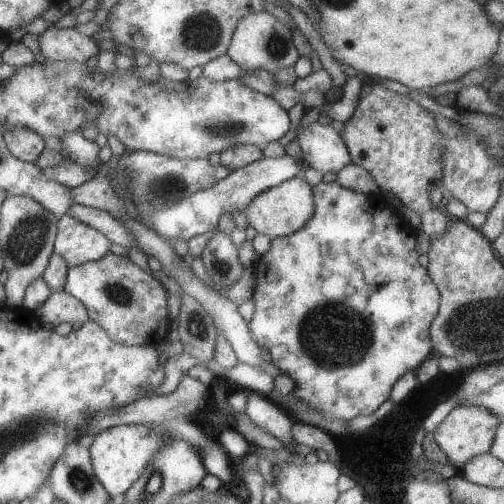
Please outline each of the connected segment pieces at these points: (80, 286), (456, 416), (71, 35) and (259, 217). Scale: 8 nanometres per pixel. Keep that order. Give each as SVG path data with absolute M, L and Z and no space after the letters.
M111 252L98 262L92 261L69 267L63 290L82 302L88 311L89 320L102 326L106 330L106 334L110 334L110 338L118 344L128 346L150 344L150 346L160 349L168 339L172 324L167 302L169 292L151 271L146 272L146 270L136 265L130 257L116 255Z
M457 406L433 431L438 446L448 456L450 463L459 470L475 456L490 452L500 420L490 410L478 406Z
M49 24L38 36L38 44L40 52L52 62L86 62L100 52L97 41L75 27L57 29Z
M294 177L256 196L244 213L247 215L247 222L252 228L273 239L298 232L303 226L306 226L306 222L310 222L310 218L314 218L315 210L312 187L306 179Z

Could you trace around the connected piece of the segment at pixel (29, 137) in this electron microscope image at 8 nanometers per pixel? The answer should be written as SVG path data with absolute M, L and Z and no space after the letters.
M24 126L6 128L3 134L8 150L22 162L36 164L40 154L46 150L43 137L36 134L36 131L28 130Z

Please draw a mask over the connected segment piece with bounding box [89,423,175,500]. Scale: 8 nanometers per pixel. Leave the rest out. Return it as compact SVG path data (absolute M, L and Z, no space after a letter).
M165 423L120 424L94 435L94 441L89 448L94 474L110 497L119 500L119 497L142 476L142 472L156 458L156 454L170 440L175 439L175 436L168 432L168 427Z

